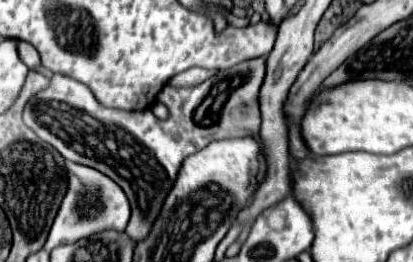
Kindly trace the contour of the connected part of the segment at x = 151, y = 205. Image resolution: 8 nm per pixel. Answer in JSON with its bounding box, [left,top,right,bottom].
[22,57,266,243]

